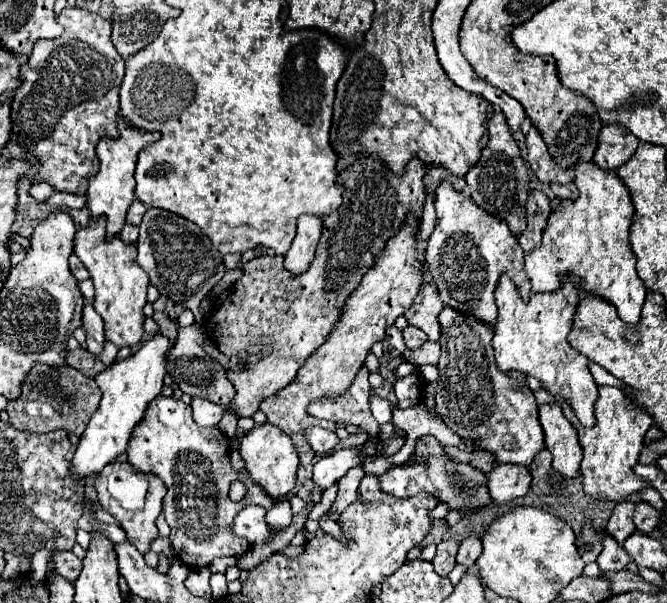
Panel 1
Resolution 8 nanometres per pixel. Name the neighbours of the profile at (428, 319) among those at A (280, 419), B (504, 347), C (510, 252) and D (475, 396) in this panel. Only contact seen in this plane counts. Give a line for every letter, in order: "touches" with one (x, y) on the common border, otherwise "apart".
A: touches (414, 299)
B: apart
C: touches (438, 293)
D: touches (440, 323)

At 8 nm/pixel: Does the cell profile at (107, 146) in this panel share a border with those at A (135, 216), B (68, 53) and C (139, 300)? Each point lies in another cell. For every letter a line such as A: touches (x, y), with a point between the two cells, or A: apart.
A: touches (127, 210)
B: touches (97, 154)
C: touches (105, 227)

